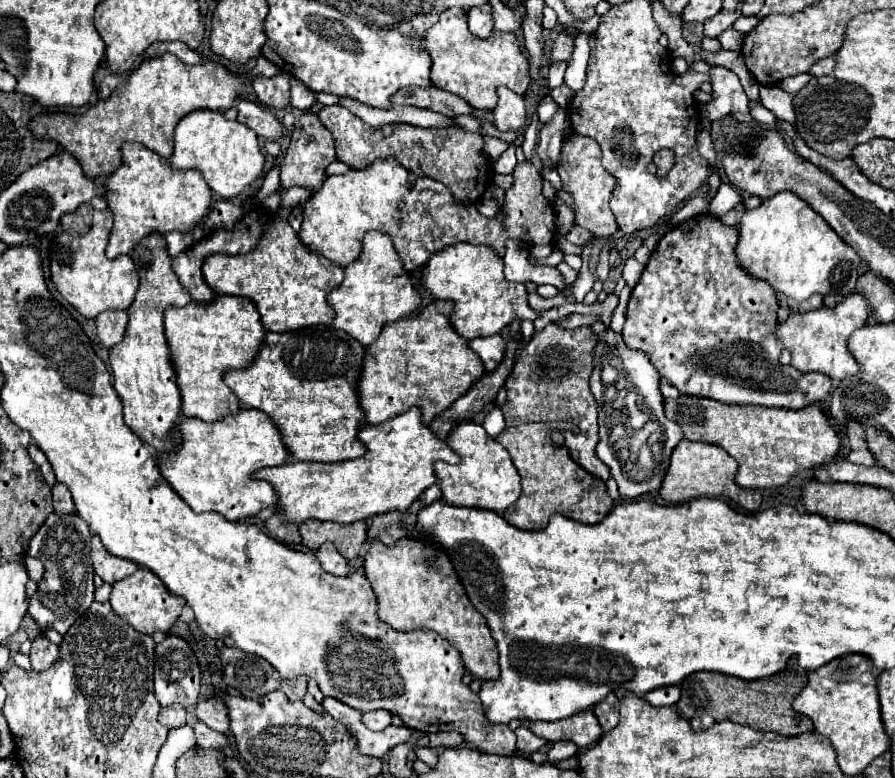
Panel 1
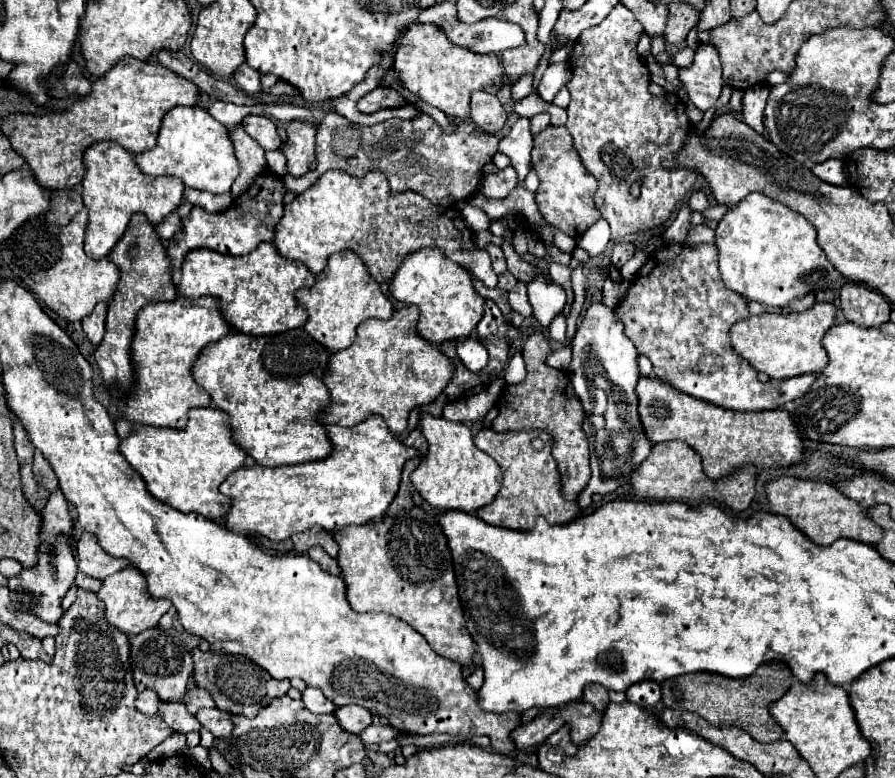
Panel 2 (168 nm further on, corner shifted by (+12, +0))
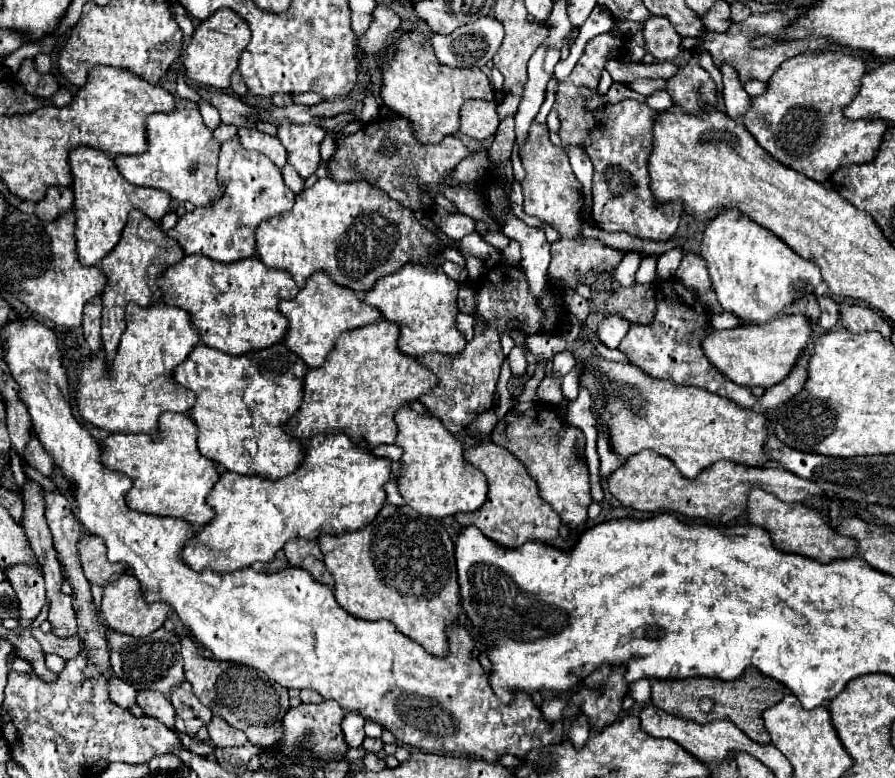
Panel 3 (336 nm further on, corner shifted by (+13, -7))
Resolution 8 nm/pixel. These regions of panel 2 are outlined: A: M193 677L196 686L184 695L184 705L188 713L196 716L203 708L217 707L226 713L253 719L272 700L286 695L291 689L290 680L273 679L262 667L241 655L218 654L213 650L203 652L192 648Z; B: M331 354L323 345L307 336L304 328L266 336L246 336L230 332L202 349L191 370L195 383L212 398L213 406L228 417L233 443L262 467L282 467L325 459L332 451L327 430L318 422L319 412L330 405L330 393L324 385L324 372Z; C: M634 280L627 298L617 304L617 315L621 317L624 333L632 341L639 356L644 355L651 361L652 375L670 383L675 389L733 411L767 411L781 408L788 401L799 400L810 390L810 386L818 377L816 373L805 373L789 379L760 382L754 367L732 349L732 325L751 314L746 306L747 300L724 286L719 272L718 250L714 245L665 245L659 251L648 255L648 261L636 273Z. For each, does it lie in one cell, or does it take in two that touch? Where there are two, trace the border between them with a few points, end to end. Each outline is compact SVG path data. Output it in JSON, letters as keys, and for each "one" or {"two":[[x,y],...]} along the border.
{"A":{"two":[[196,686],[203,688],[210,695],[215,705]]},"B":"one","C":"one"}

